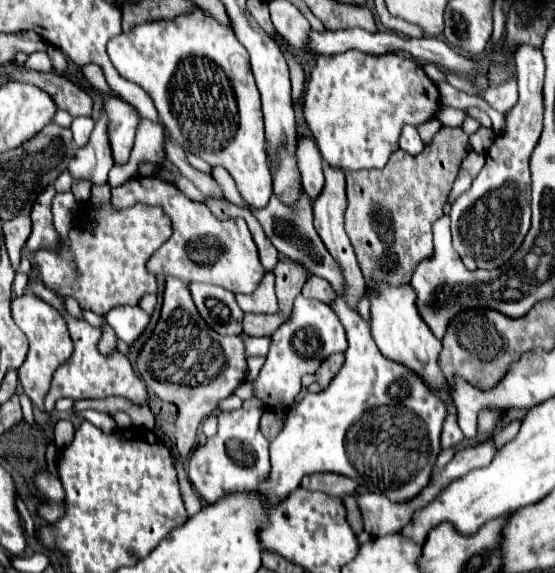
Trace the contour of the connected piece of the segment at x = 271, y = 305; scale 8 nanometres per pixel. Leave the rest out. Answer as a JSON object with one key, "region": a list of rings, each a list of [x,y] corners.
{"region":[[[267,271],[265,279],[261,279],[257,291],[245,295],[245,293],[237,293],[237,305],[245,311],[245,313],[277,313],[279,311],[279,303],[275,297],[275,289],[273,289],[273,273]]]}

